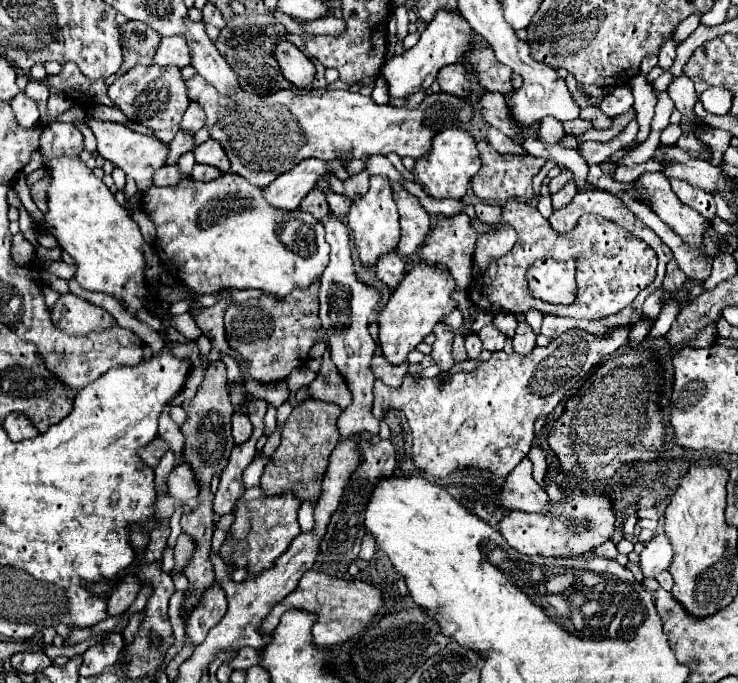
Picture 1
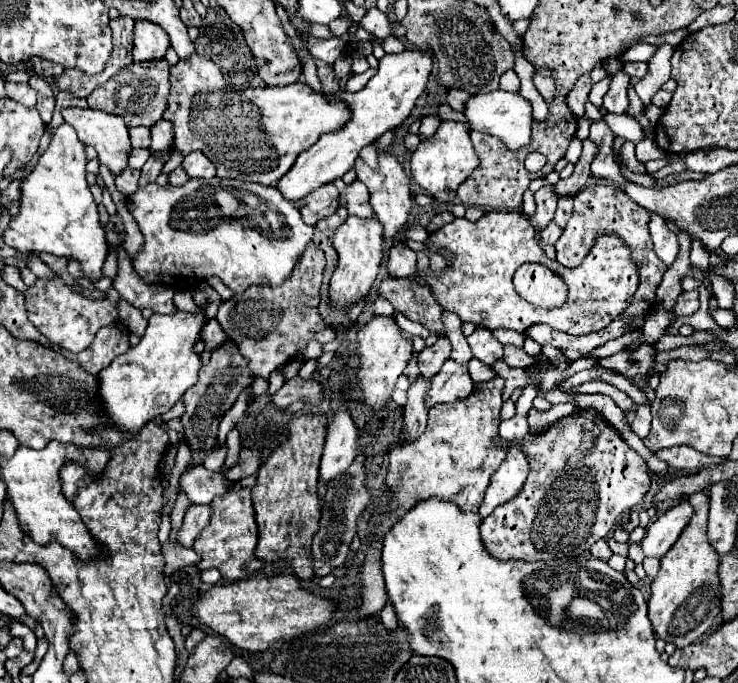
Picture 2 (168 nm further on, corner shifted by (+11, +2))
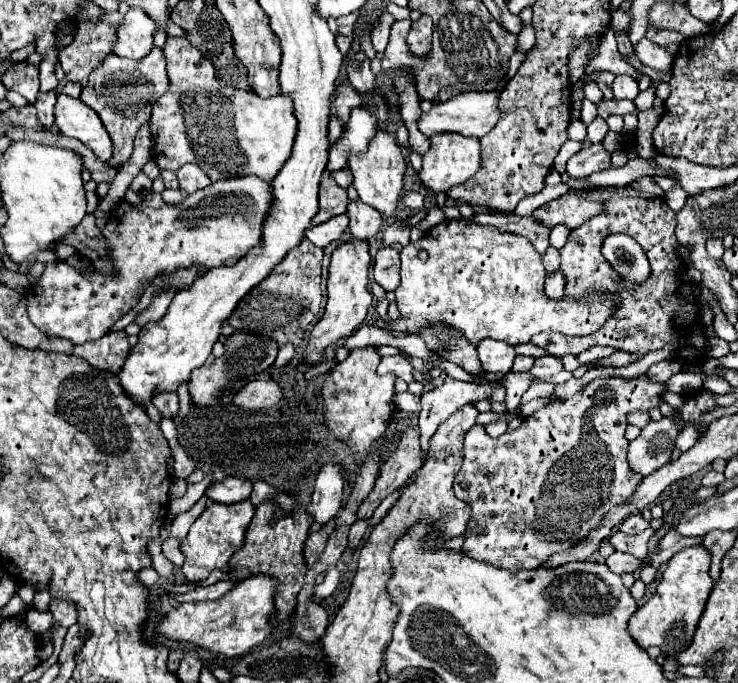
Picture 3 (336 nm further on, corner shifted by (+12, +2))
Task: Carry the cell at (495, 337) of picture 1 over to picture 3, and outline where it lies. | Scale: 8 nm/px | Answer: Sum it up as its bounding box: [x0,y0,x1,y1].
[476,339,516,373]

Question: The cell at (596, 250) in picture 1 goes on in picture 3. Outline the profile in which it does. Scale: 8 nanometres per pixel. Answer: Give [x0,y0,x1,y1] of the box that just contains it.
[390,221,620,345]

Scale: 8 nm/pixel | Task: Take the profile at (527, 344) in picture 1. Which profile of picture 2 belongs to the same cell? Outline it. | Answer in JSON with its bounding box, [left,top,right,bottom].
[505,345,533,367]

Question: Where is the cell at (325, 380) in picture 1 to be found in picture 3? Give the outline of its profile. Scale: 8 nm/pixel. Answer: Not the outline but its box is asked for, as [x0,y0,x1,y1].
[234,381,284,409]

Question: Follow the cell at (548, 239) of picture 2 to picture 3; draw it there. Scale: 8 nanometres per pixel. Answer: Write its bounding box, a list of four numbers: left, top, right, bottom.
[544,245,560,273]

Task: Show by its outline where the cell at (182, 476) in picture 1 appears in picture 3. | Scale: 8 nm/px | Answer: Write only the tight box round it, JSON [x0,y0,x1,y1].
[206,477,252,505]

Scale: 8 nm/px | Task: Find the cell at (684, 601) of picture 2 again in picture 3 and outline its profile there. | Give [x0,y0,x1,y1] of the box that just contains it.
[630,545,714,655]

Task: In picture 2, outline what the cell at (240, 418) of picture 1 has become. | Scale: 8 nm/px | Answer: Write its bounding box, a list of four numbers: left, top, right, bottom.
[203,445,227,472]

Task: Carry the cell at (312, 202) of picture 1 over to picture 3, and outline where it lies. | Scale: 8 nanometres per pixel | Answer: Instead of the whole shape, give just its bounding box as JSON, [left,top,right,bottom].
[312,175,346,225]

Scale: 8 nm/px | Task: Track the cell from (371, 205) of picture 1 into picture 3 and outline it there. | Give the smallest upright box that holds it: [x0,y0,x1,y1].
[304,241,372,363]

